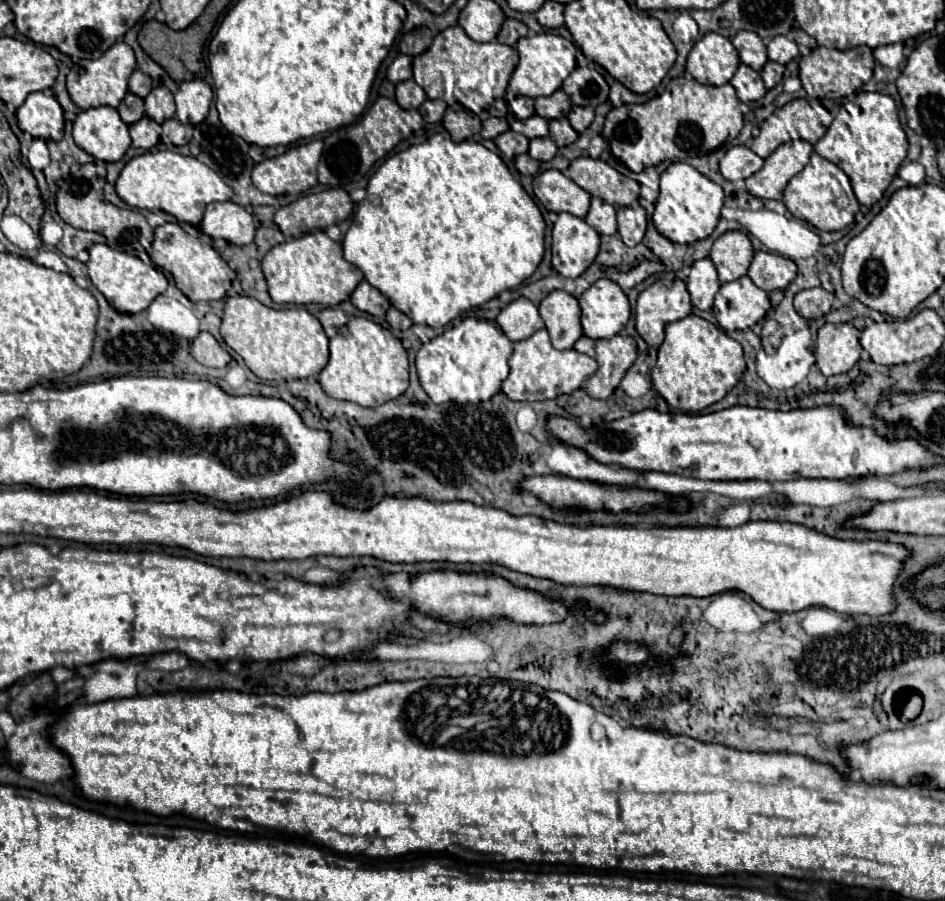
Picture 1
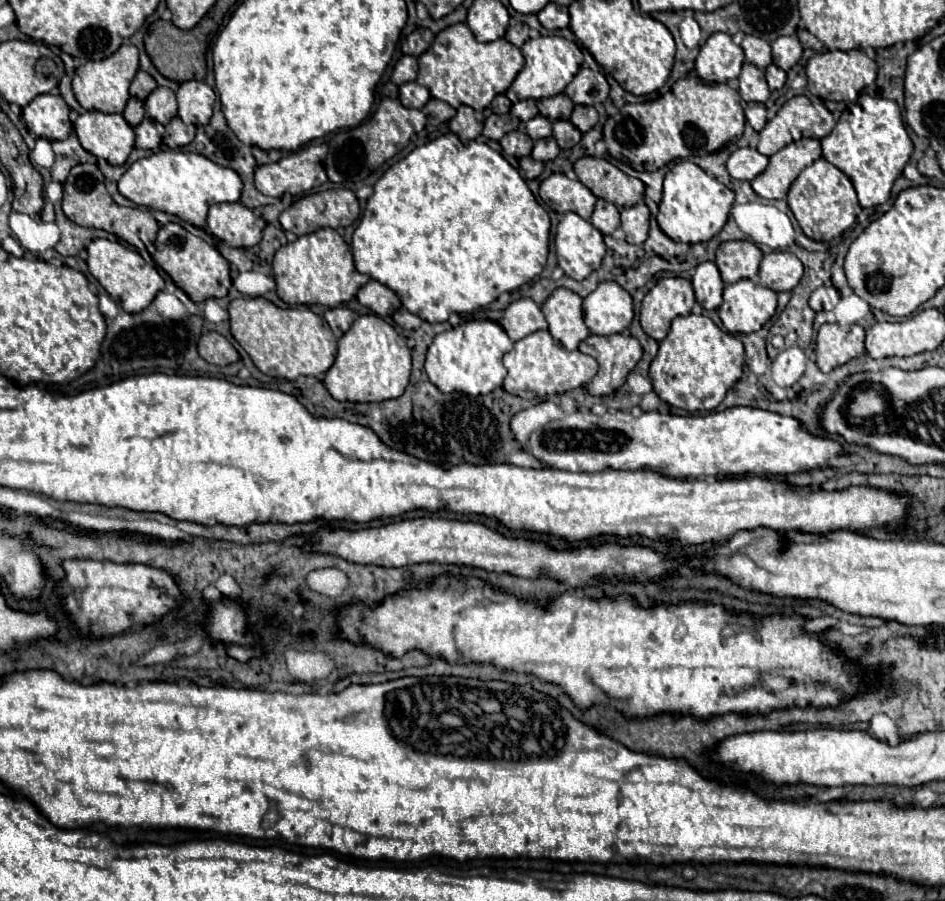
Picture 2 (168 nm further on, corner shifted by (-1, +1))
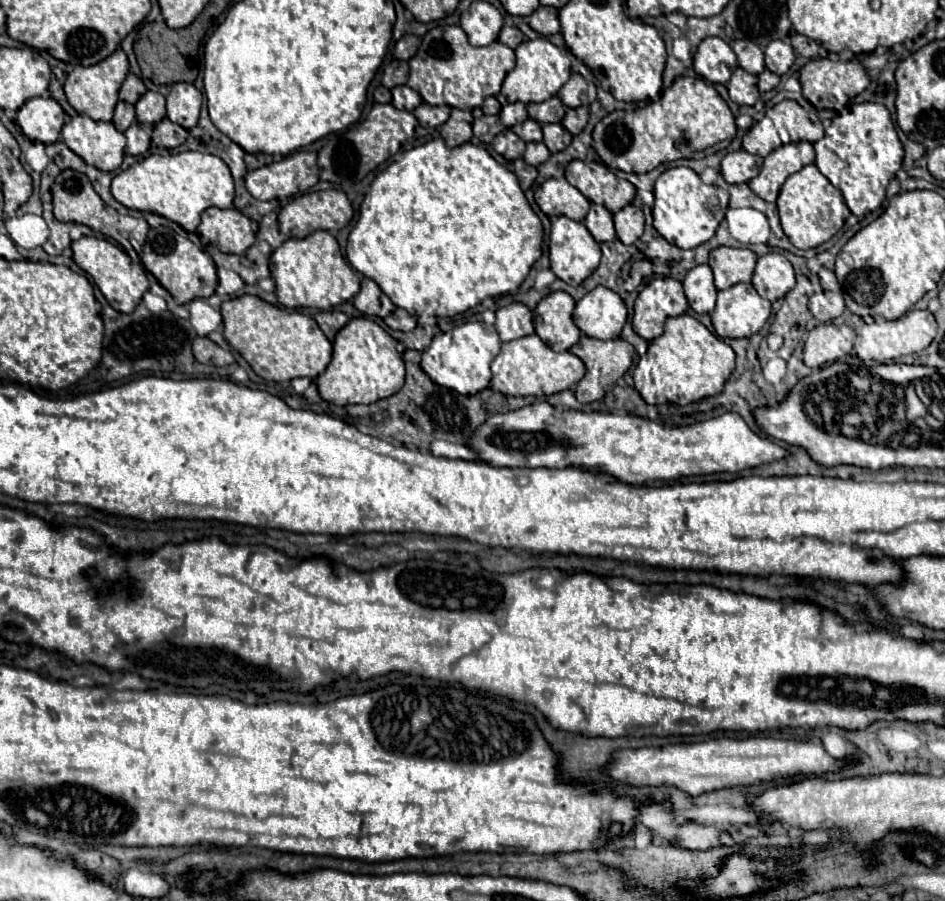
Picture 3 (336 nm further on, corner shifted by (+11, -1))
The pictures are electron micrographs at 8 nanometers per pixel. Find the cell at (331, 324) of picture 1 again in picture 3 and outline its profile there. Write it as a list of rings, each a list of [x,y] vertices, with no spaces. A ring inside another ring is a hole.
[[[329,310],[329,312],[317,312],[315,322],[319,324],[319,328],[323,330],[323,334],[333,342],[335,334],[349,322],[349,316],[337,310]]]

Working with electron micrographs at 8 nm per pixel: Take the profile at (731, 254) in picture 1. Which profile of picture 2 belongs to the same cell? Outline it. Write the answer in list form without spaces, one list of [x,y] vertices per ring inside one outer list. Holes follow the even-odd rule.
[[[731,240],[717,248],[717,268],[725,284],[735,284],[737,280],[755,280],[763,252],[757,244],[749,240]]]

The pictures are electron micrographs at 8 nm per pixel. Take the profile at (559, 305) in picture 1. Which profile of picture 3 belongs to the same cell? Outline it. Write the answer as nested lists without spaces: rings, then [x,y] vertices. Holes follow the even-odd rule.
[[[559,290],[547,294],[533,310],[535,334],[555,352],[567,352],[581,338],[573,322],[573,308],[575,300]]]

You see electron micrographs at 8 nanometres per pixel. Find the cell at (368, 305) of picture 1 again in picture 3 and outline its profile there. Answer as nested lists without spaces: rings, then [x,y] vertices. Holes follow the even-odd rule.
[[[369,278],[361,280],[361,290],[353,298],[353,306],[363,314],[379,316],[379,318],[385,318],[387,314],[391,314],[395,310],[395,304]]]

